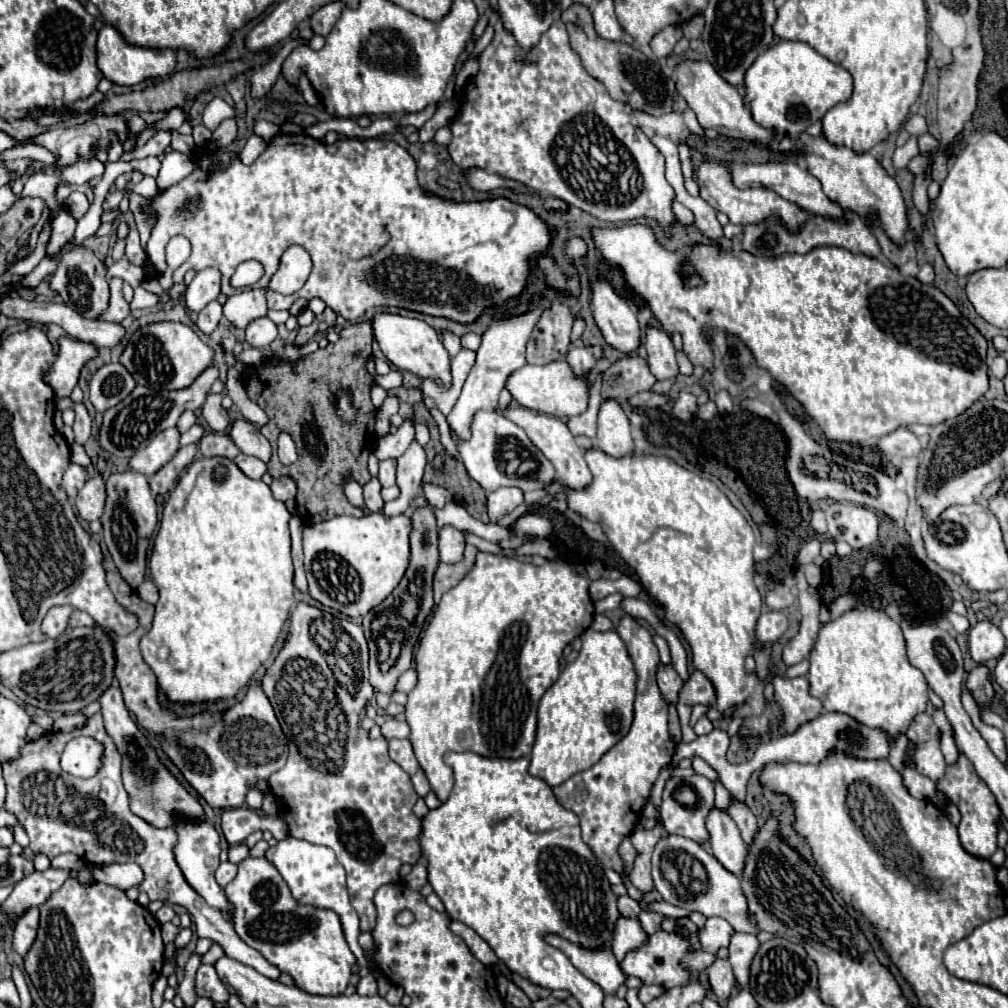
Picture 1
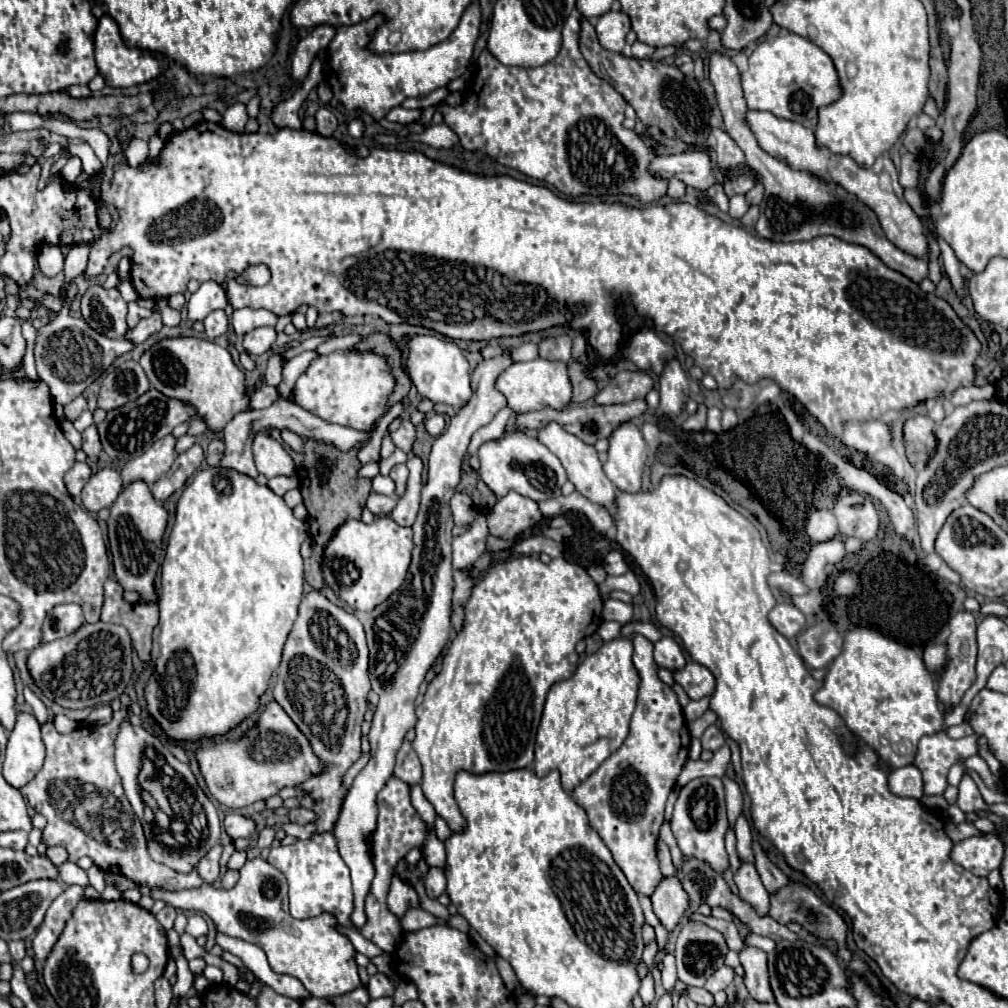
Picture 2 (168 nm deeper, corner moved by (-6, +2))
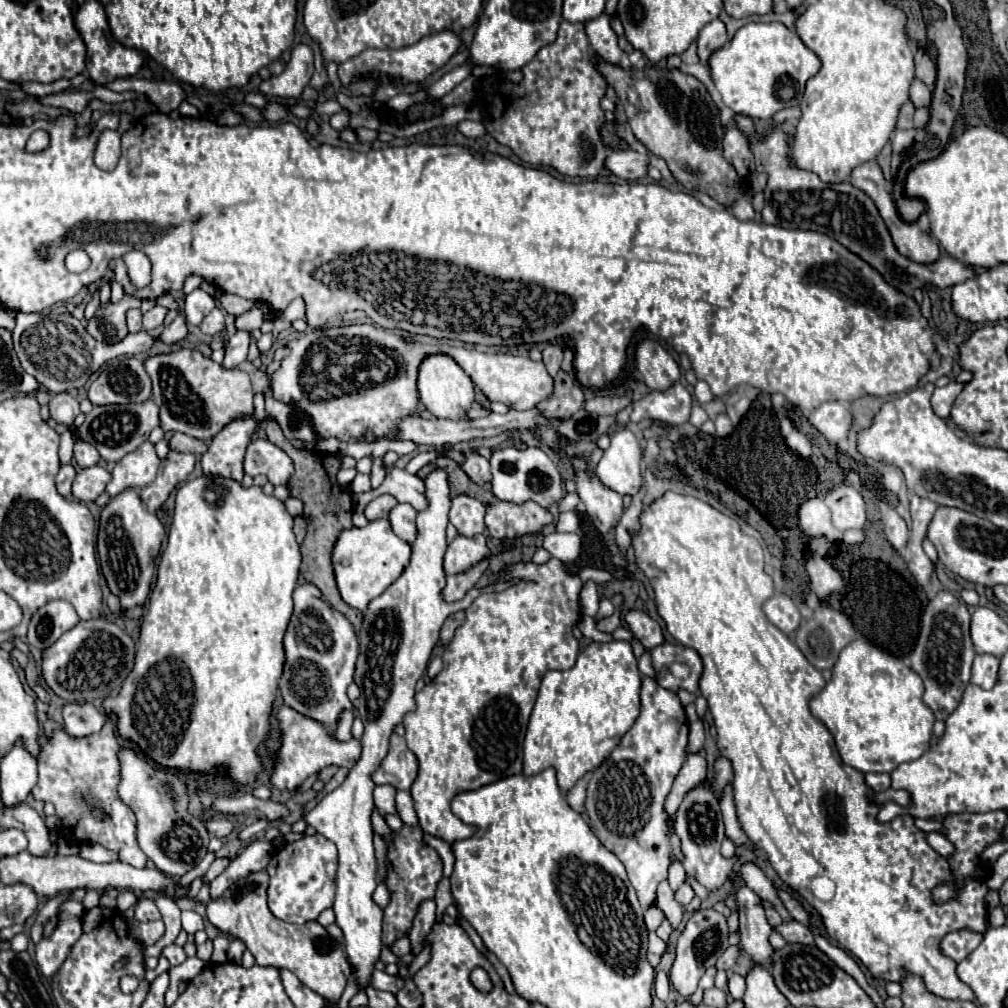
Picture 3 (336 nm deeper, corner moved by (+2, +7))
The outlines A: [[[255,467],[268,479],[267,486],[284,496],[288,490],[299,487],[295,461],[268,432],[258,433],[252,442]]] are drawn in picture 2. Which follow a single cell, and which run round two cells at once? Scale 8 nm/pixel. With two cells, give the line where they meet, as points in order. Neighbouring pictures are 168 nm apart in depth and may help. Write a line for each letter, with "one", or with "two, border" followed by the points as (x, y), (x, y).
A: two, border (295, 475), (275, 475), (268, 479)

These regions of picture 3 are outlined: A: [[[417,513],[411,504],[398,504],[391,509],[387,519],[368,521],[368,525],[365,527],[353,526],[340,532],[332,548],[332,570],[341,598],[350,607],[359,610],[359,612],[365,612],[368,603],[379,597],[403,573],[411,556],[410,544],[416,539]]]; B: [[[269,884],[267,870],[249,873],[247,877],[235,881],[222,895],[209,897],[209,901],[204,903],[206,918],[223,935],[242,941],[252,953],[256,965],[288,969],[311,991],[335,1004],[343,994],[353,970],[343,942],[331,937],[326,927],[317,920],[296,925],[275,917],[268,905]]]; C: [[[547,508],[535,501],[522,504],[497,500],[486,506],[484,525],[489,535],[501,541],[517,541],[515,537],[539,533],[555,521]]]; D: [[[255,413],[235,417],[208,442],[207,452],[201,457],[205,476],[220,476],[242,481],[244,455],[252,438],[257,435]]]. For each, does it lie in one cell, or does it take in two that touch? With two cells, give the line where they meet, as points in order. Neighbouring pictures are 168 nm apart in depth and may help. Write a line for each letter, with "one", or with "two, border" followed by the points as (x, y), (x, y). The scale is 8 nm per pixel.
A: two, border (387, 519), (392, 530), (409, 544)
B: one
C: one
D: one

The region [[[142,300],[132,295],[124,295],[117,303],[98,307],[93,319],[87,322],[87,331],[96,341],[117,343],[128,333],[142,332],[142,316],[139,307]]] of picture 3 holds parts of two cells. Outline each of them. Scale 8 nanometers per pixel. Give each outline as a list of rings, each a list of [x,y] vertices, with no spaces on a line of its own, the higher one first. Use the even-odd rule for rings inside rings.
[[[124,295],[117,303],[109,303],[107,307],[98,307],[93,319],[87,322],[87,331],[96,341],[117,343],[128,334],[126,325],[127,310],[138,308],[142,300],[132,295]]]
[[[132,308],[127,310],[126,313],[126,325],[128,333],[140,333],[142,332],[142,316],[141,308]]]

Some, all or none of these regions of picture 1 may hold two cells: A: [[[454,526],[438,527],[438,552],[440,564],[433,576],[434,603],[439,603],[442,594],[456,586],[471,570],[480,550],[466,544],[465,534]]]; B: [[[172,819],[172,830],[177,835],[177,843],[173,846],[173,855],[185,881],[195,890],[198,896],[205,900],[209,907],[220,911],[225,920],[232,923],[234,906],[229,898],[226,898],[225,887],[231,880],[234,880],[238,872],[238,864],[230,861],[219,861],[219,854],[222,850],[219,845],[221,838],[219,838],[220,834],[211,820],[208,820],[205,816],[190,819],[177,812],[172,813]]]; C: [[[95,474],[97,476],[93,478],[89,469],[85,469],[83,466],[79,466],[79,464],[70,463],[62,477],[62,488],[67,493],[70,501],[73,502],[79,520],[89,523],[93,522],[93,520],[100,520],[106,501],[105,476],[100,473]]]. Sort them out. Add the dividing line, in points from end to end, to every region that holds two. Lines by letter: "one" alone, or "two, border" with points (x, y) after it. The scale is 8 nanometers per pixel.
A: two, border (466, 544), (463, 548), (462, 558), (459, 561), (454, 563), (440, 562)
B: two, border (220, 862), (214, 871), (214, 877), (224, 887)
C: two, border (89, 474), (80, 488), (73, 501)

